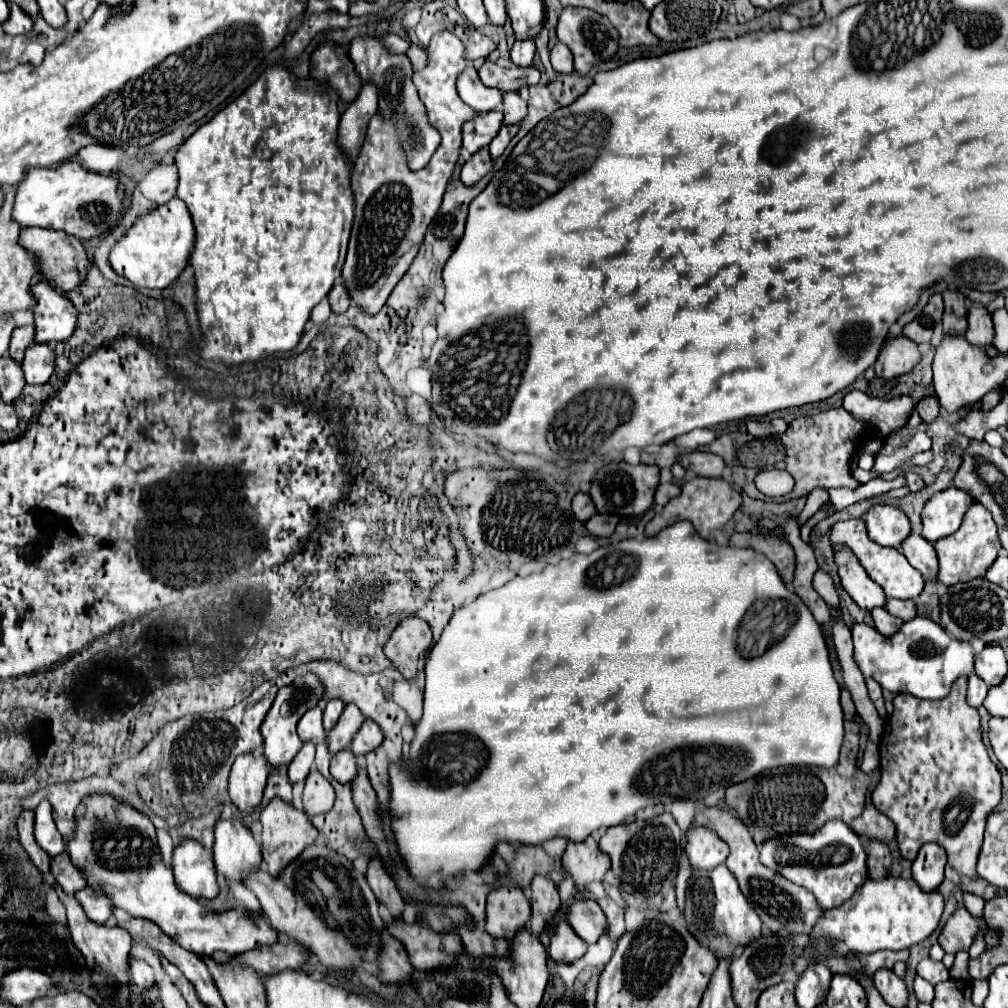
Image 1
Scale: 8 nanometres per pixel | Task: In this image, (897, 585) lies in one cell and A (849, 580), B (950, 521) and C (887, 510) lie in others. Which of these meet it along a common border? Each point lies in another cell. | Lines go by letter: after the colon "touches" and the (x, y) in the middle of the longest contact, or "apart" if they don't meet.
A: touches (863, 567)
B: apart
C: touches (875, 541)

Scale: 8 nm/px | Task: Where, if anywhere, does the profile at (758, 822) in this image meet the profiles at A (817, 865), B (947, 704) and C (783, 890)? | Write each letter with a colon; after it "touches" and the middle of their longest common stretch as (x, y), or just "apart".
A: touches (817, 830)
B: touches (886, 816)
C: touches (743, 823)

